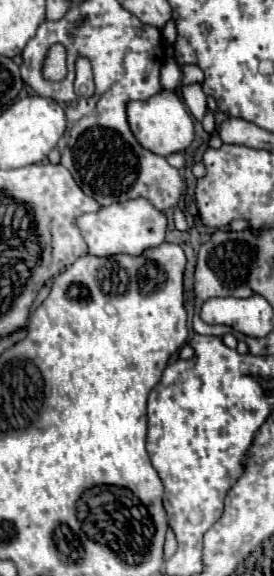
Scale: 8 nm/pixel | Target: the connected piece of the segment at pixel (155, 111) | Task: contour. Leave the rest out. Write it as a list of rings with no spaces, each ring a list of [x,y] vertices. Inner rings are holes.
[[[172,57],[162,65],[162,93],[156,93],[148,101],[128,101],[128,105],[126,105],[128,125],[134,133],[134,137],[138,139],[138,143],[144,149],[148,149],[156,155],[166,157],[170,153],[184,151],[194,139],[194,125],[192,125],[190,113],[176,93],[180,83],[182,83],[182,69],[180,69],[178,61]]]

